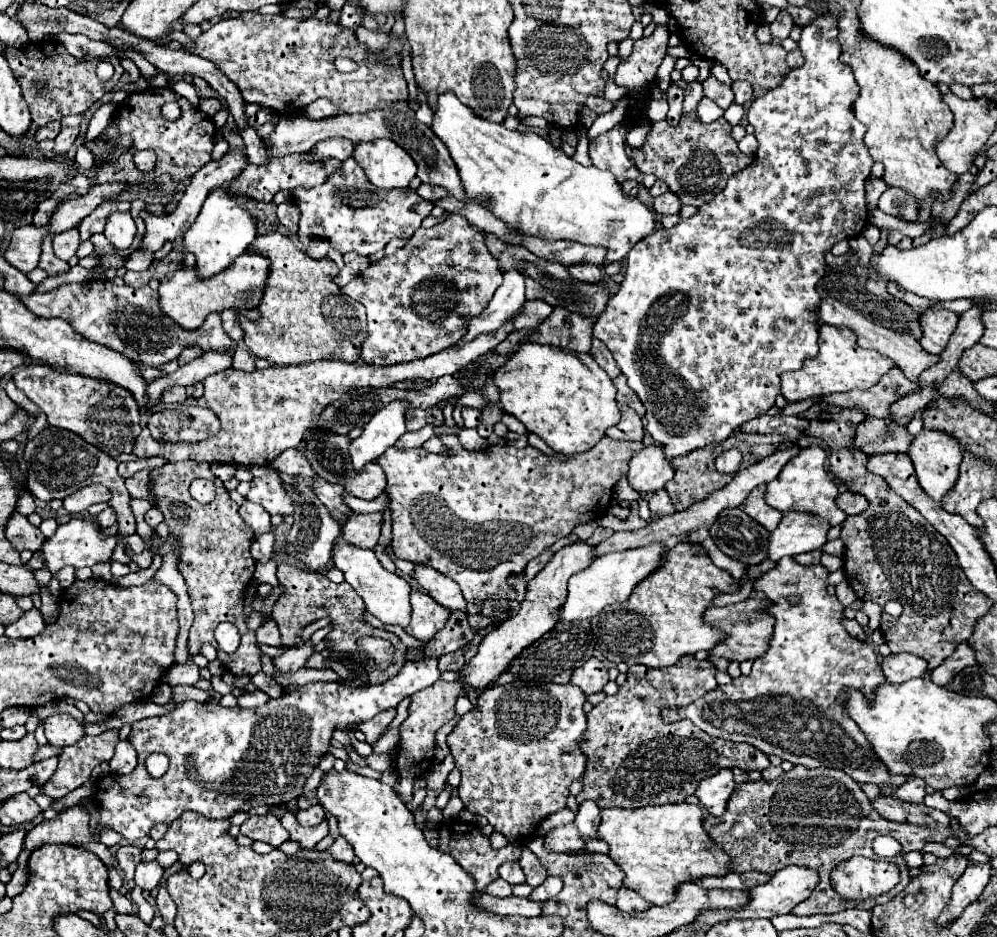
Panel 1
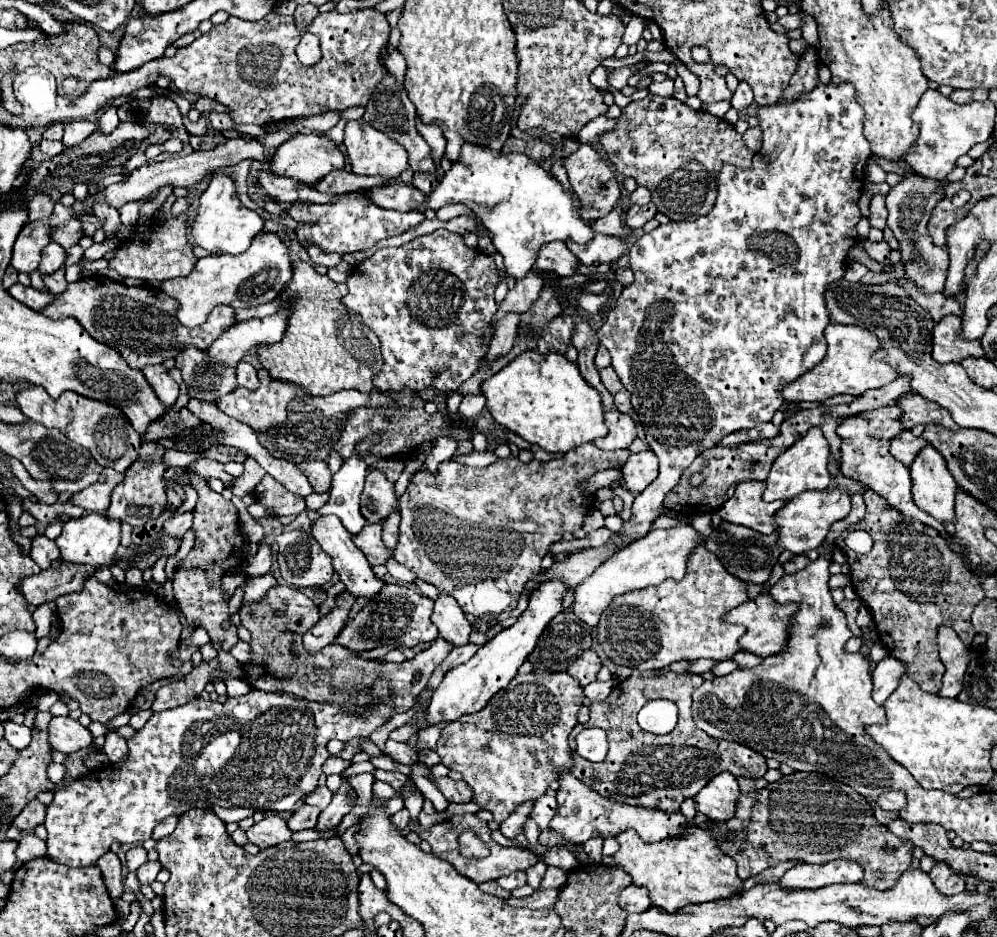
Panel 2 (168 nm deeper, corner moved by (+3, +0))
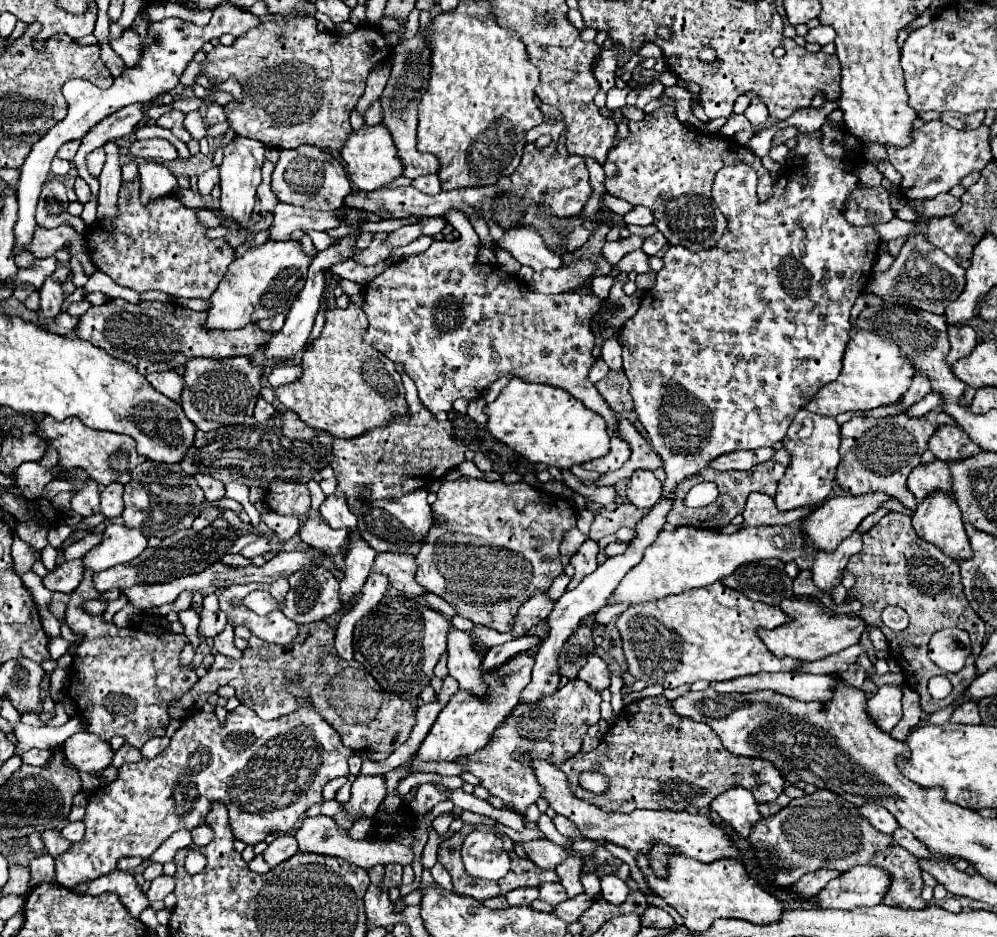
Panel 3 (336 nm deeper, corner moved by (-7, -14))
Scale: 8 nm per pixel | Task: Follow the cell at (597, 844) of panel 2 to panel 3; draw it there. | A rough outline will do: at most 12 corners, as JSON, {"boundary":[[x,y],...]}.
{"boundary":[[618,876],[602,878],[606,902],[626,902],[630,888]]}

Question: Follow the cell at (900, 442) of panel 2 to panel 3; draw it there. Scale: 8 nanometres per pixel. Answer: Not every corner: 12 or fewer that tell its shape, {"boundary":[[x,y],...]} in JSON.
{"boundary":[[920,464],[908,476],[916,500],[940,490],[952,496],[948,464]]}

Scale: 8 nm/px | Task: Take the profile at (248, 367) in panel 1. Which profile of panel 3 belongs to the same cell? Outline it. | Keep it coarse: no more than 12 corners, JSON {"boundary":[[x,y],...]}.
{"boundary":[[262,398],[256,402],[258,424],[276,414],[276,408]]}

